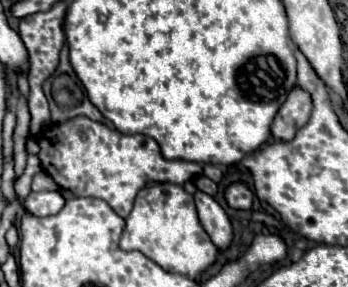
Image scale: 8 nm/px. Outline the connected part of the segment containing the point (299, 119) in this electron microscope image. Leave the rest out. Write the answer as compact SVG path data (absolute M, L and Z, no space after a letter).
M295 86L287 100L281 104L271 132L277 140L291 140L295 136L295 132L307 124L309 116L313 110L313 102L311 102L311 94L307 90L301 90L299 86Z

